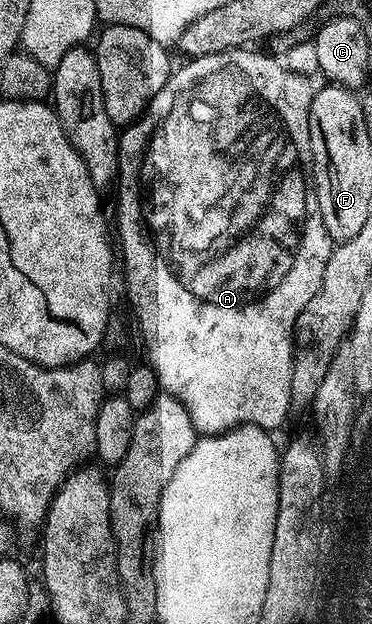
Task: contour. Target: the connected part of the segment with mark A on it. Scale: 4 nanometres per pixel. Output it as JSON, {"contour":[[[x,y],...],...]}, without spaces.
{"contour":[[[236,49],[236,50],[233,50],[233,51],[226,51],[226,52],[225,52],[225,53],[209,53],[209,54],[208,54],[208,55],[206,55],[206,56],[205,56],[205,57],[197,57],[197,58],[196,58],[196,59],[187,59],[187,60],[186,60],[186,62],[184,62],[184,64],[185,64],[185,65],[184,65],[184,67],[179,67],[179,66],[176,66],[176,67],[175,67],[175,68],[174,68],[174,70],[172,70],[172,73],[171,73],[171,75],[170,75],[170,76],[169,76],[169,78],[167,78],[167,80],[166,80],[166,81],[165,81],[165,85],[164,85],[164,86],[163,86],[163,87],[162,87],[162,89],[161,89],[161,90],[160,90],[160,91],[158,91],[158,93],[157,93],[157,94],[155,94],[155,96],[154,96],[154,97],[152,97],[152,99],[151,99],[151,104],[149,104],[149,106],[148,106],[148,107],[146,107],[146,108],[145,108],[145,110],[143,110],[143,114],[142,114],[142,115],[140,115],[140,116],[139,116],[139,118],[138,118],[138,119],[136,119],[136,120],[135,120],[135,122],[133,122],[133,123],[129,123],[129,124],[126,124],[126,126],[124,126],[124,127],[123,127],[123,128],[122,128],[122,131],[121,131],[121,134],[120,134],[120,135],[119,135],[119,173],[118,173],[118,176],[117,176],[117,188],[118,188],[118,187],[119,187],[119,243],[118,243],[118,239],[117,239],[117,247],[118,247],[118,250],[119,250],[119,247],[120,247],[120,249],[121,249],[121,250],[123,250],[123,279],[124,279],[124,281],[125,281],[125,282],[127,282],[127,299],[128,299],[128,301],[129,301],[129,302],[131,302],[131,303],[132,303],[132,305],[133,305],[133,306],[135,306],[135,315],[136,315],[136,317],[137,317],[137,318],[139,318],[139,331],[140,331],[140,333],[141,333],[141,334],[143,334],[143,343],[144,343],[144,345],[145,345],[145,346],[147,346],[147,359],[146,359],[146,362],[147,362],[147,363],[148,363],[148,364],[149,364],[149,365],[150,365],[150,366],[151,366],[151,367],[152,367],[152,368],[153,368],[153,370],[154,370],[154,371],[155,371],[155,372],[156,372],[156,373],[157,373],[157,377],[158,377],[158,378],[159,378],[159,385],[160,385],[160,388],[162,388],[162,390],[163,390],[163,391],[164,391],[164,392],[166,392],[166,394],[168,394],[168,395],[172,395],[172,396],[173,396],[173,398],[174,398],[174,399],[177,399],[177,400],[179,400],[179,401],[181,401],[181,403],[182,403],[182,404],[183,404],[183,405],[185,405],[185,409],[186,409],[186,410],[187,410],[187,412],[188,412],[188,413],[189,413],[189,417],[190,417],[190,418],[191,418],[191,420],[192,420],[192,421],[193,421],[193,425],[194,425],[194,426],[195,426],[195,430],[196,430],[196,432],[198,432],[198,434],[199,434],[199,435],[200,435],[200,436],[205,436],[205,435],[219,435],[219,434],[220,434],[220,433],[221,433],[221,432],[223,432],[223,431],[231,431],[231,430],[233,430],[233,429],[234,429],[234,428],[235,428],[235,427],[242,427],[242,426],[243,426],[243,424],[244,424],[244,423],[248,423],[248,424],[249,424],[249,425],[257,425],[257,426],[258,426],[258,427],[261,427],[261,428],[263,428],[263,430],[264,430],[264,431],[266,431],[266,432],[268,432],[268,433],[271,433],[271,432],[274,432],[274,430],[273,430],[273,429],[274,429],[274,427],[279,427],[279,426],[281,426],[281,425],[282,425],[282,423],[283,423],[283,422],[285,422],[285,421],[286,421],[286,419],[287,419],[287,410],[289,410],[289,409],[291,409],[291,410],[292,410],[292,407],[293,407],[293,404],[292,404],[292,401],[291,401],[291,382],[292,382],[292,381],[293,381],[293,357],[294,357],[294,356],[295,356],[295,349],[294,349],[294,346],[293,346],[293,340],[294,340],[294,337],[295,337],[295,322],[296,322],[296,321],[297,321],[297,317],[301,317],[301,309],[305,309],[305,305],[309,305],[309,301],[313,301],[313,293],[317,293],[317,289],[321,289],[321,277],[325,277],[325,265],[326,265],[326,264],[327,264],[327,262],[328,262],[328,261],[329,261],[329,257],[330,257],[330,256],[331,256],[331,249],[332,249],[332,246],[333,246],[333,241],[332,241],[332,240],[331,240],[331,238],[330,238],[330,237],[329,237],[329,233],[328,233],[328,232],[327,232],[327,230],[326,230],[326,229],[325,229],[325,221],[324,221],[324,220],[323,220],[323,218],[322,218],[322,217],[321,217],[321,205],[320,205],[320,204],[319,204],[319,202],[318,202],[318,201],[317,201],[317,193],[316,193],[316,192],[315,192],[315,185],[314,185],[314,182],[313,182],[313,168],[312,168],[312,165],[311,165],[311,138],[310,138],[310,137],[309,137],[309,109],[310,109],[310,108],[311,108],[311,96],[312,96],[312,94],[313,94],[313,86],[312,86],[312,87],[311,87],[311,83],[310,83],[310,81],[309,81],[309,80],[307,80],[307,79],[306,79],[306,77],[305,77],[305,76],[303,76],[303,75],[298,75],[298,73],[297,73],[297,72],[295,72],[295,71],[286,71],[286,69],[285,69],[285,68],[283,68],[283,67],[282,67],[282,65],[281,65],[281,64],[279,64],[279,63],[282,63],[282,62],[280,62],[280,60],[279,60],[279,59],[278,59],[278,58],[275,58],[275,57],[272,57],[272,56],[271,56],[271,55],[270,55],[270,54],[267,54],[267,53],[264,53],[264,55],[262,55],[262,53],[261,53],[261,52],[259,52],[259,49]]]}

